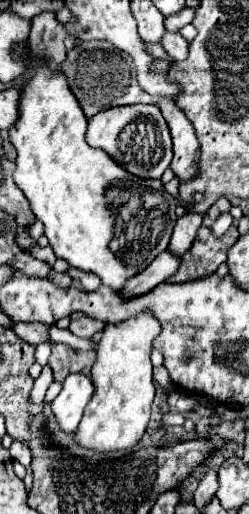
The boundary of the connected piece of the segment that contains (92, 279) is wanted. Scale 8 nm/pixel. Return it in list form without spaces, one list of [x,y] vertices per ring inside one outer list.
[[[69,267],[69,269],[67,269],[67,273],[69,273],[75,281],[79,281],[79,283],[83,285],[83,289],[85,289],[85,291],[95,291],[95,289],[101,285],[101,279],[97,279],[97,275],[93,275],[93,273],[77,271],[75,267]]]

